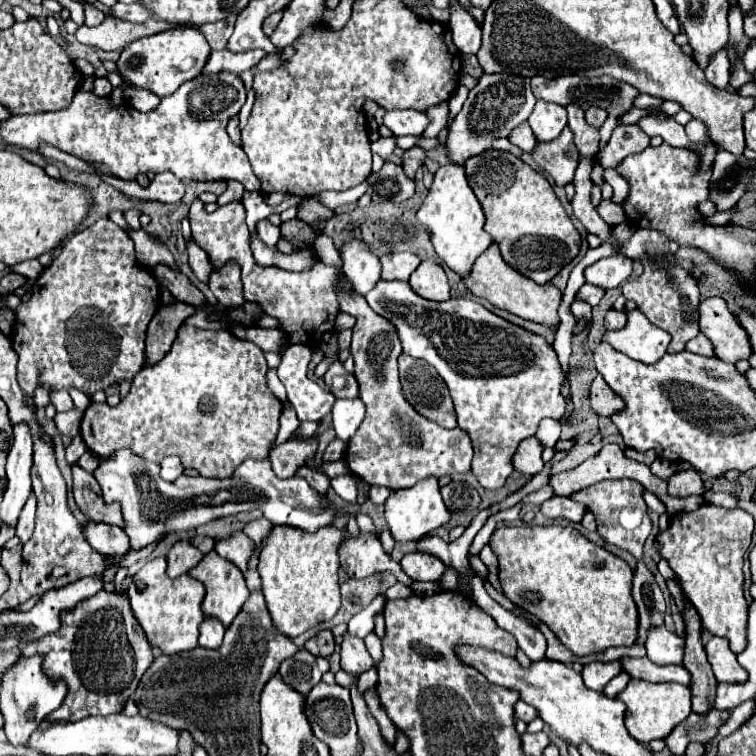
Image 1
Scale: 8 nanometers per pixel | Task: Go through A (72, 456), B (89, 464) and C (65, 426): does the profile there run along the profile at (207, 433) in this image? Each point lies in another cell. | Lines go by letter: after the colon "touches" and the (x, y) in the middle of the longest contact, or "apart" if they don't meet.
A: touches (84, 442)
B: touches (95, 454)
C: touches (80, 423)

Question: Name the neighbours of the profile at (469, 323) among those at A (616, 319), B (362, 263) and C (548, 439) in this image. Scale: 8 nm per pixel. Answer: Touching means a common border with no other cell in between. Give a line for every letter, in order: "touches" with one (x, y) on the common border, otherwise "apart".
A: apart
B: touches (373, 287)
C: touches (544, 418)

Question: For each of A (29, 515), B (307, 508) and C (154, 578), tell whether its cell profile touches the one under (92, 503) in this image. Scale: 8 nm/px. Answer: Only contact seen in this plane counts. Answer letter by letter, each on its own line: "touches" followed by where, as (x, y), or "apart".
A: apart
B: touches (107, 503)
C: apart

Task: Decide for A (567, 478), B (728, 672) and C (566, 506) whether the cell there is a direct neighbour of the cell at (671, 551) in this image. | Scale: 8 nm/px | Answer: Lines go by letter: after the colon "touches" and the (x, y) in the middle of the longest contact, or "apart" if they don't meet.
A: touches (687, 512)
B: touches (728, 642)
C: apart

